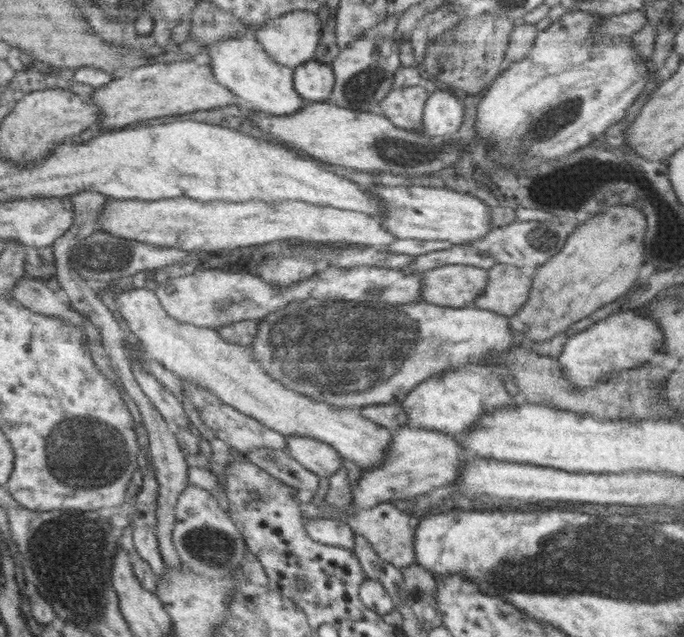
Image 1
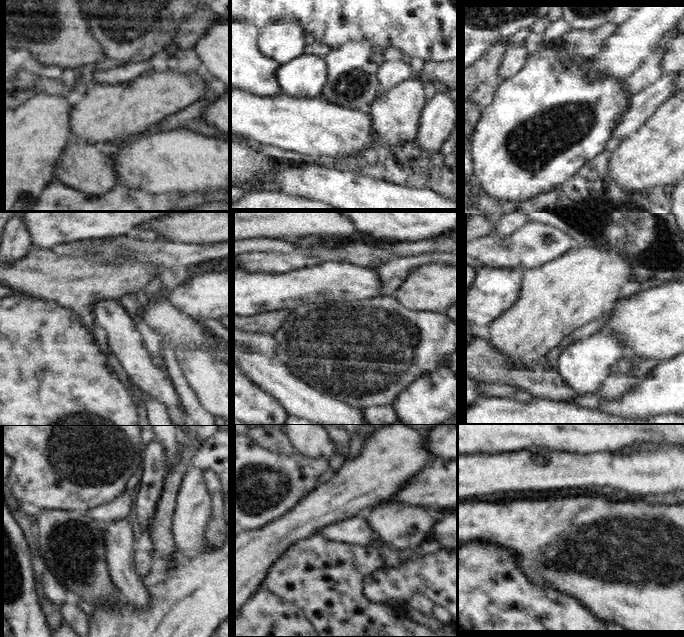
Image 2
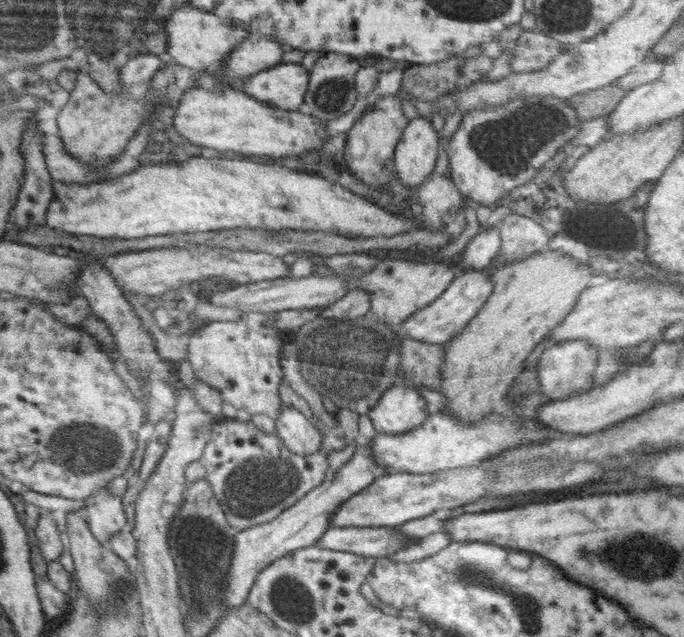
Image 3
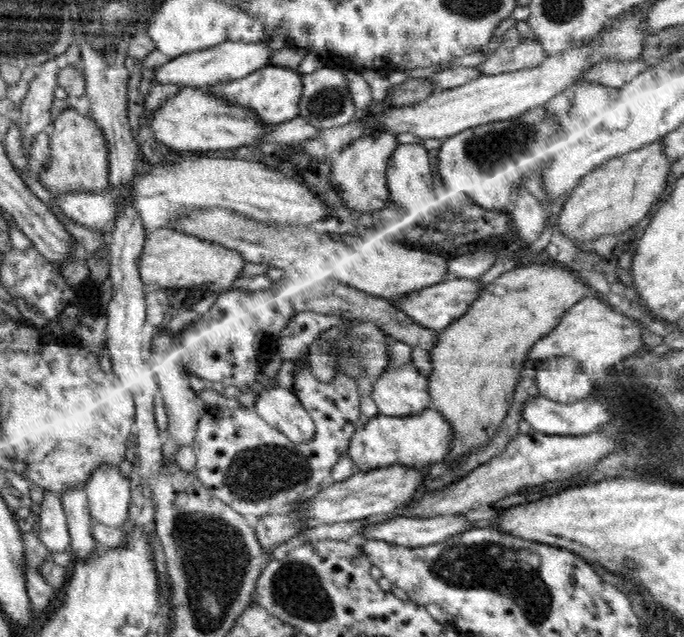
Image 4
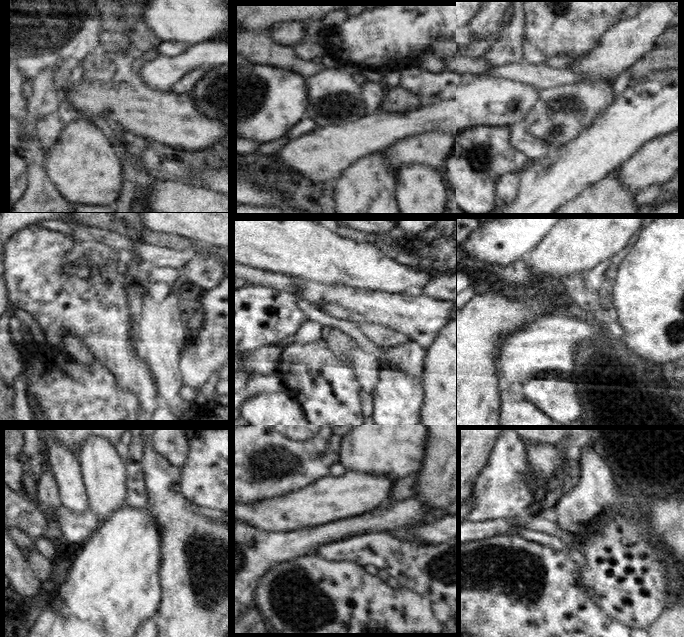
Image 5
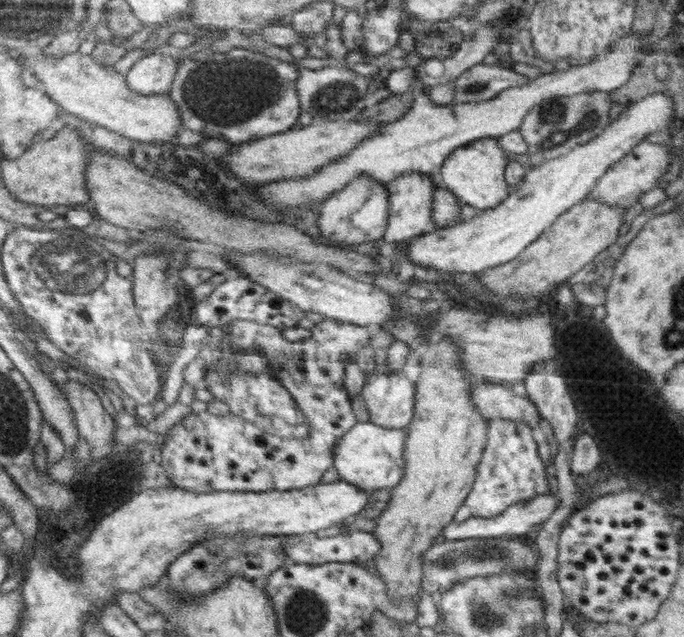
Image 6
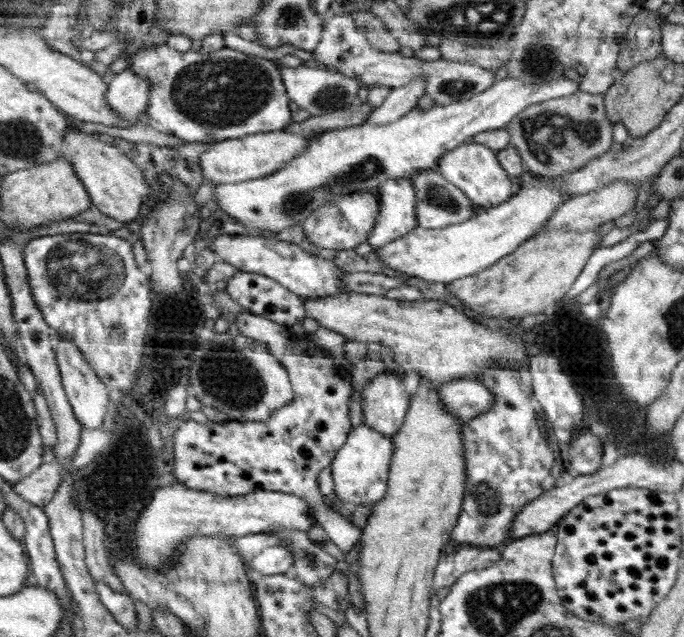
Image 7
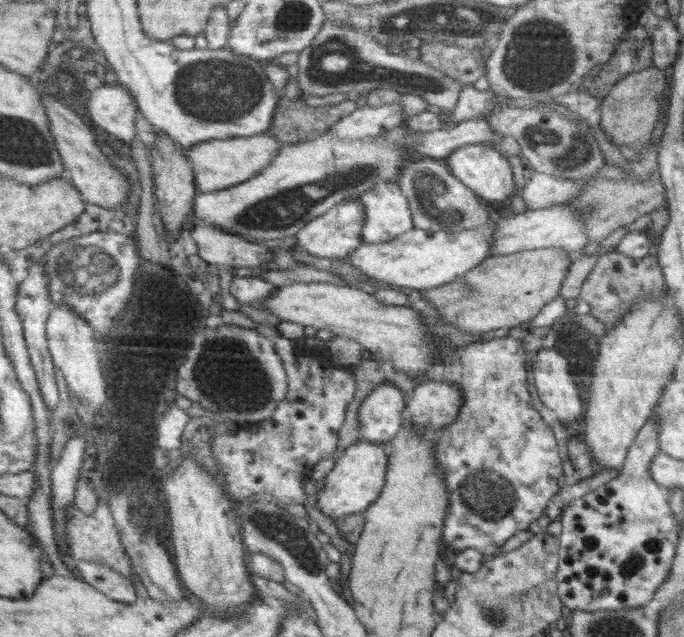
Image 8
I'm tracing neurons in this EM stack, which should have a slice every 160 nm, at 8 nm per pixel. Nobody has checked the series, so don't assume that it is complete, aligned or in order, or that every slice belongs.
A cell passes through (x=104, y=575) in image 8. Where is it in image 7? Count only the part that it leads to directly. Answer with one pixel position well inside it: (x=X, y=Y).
(x=115, y=602)

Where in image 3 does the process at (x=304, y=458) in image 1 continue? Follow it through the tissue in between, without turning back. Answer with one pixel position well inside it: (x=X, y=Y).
(x=298, y=433)

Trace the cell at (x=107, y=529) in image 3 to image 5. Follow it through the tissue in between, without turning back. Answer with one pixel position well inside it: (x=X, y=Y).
(x=103, y=470)

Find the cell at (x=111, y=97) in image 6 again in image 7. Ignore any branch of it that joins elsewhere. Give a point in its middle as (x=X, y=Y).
(x=69, y=83)

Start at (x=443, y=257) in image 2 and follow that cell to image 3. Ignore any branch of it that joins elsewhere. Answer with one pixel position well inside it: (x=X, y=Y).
(x=356, y=304)

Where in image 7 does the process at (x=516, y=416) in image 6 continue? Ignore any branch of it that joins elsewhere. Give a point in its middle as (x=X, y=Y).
(x=467, y=398)

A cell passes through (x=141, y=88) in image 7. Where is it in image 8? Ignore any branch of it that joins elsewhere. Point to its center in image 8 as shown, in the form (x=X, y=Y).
(x=113, y=108)

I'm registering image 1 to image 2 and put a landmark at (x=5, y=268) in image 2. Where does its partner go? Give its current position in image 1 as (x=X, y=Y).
(x=5, y=264)

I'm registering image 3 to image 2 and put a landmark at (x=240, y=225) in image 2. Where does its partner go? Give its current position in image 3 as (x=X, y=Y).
(x=241, y=232)

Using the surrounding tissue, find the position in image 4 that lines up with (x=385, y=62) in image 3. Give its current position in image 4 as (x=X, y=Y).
(x=390, y=70)

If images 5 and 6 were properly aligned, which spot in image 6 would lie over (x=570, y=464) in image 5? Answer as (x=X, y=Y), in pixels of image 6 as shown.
(x=564, y=461)

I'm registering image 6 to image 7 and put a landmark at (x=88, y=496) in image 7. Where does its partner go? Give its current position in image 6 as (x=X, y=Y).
(x=88, y=490)

